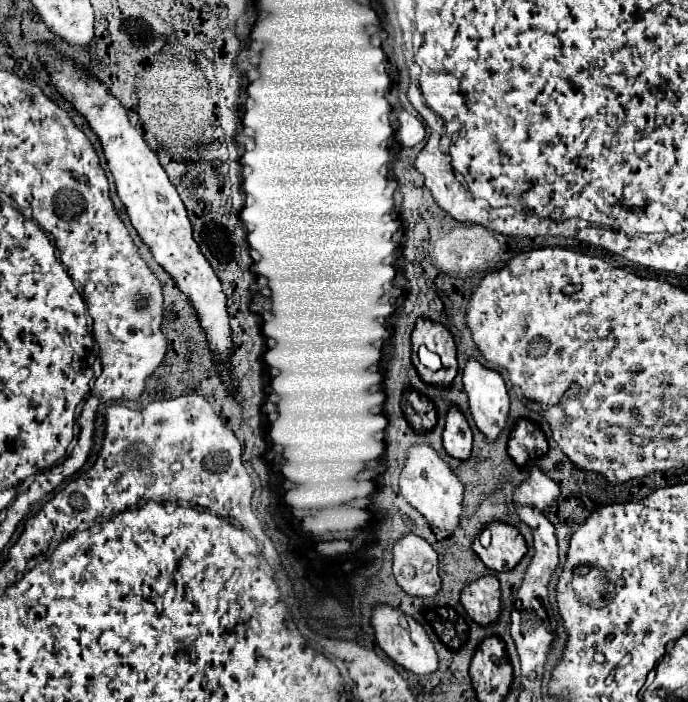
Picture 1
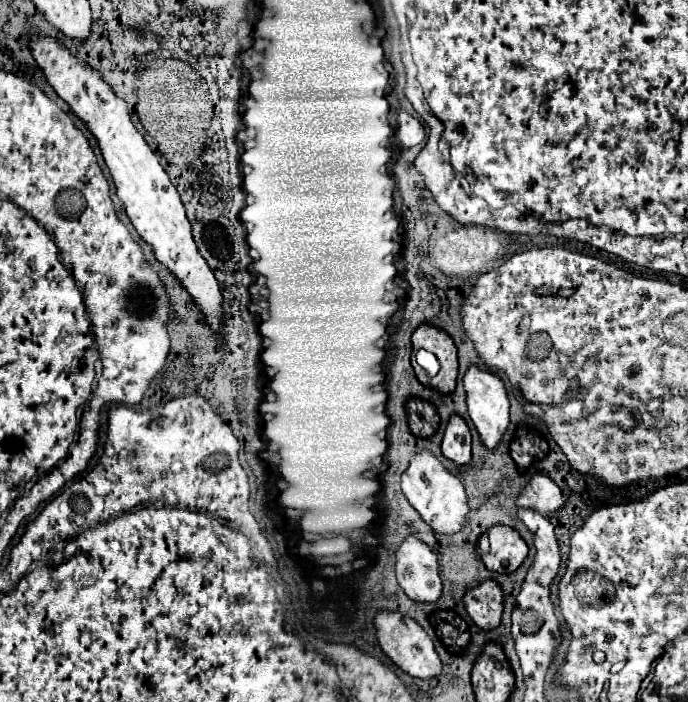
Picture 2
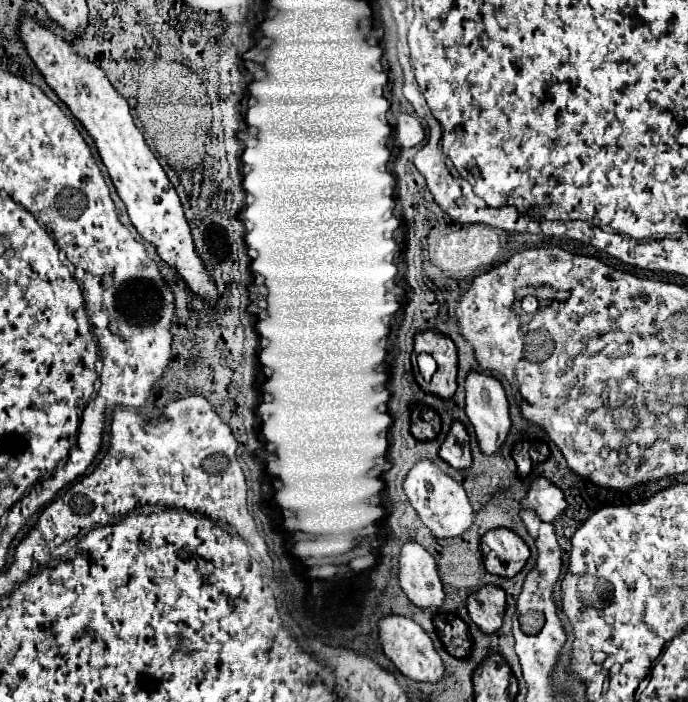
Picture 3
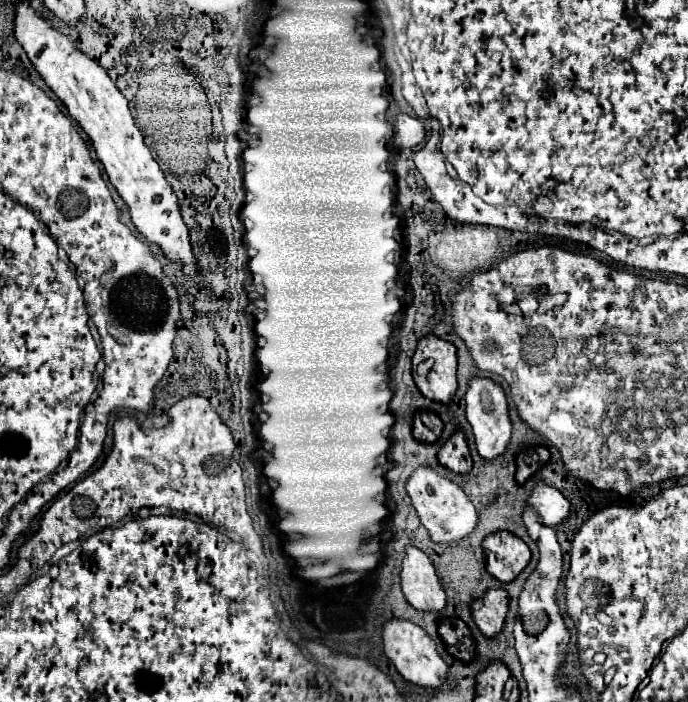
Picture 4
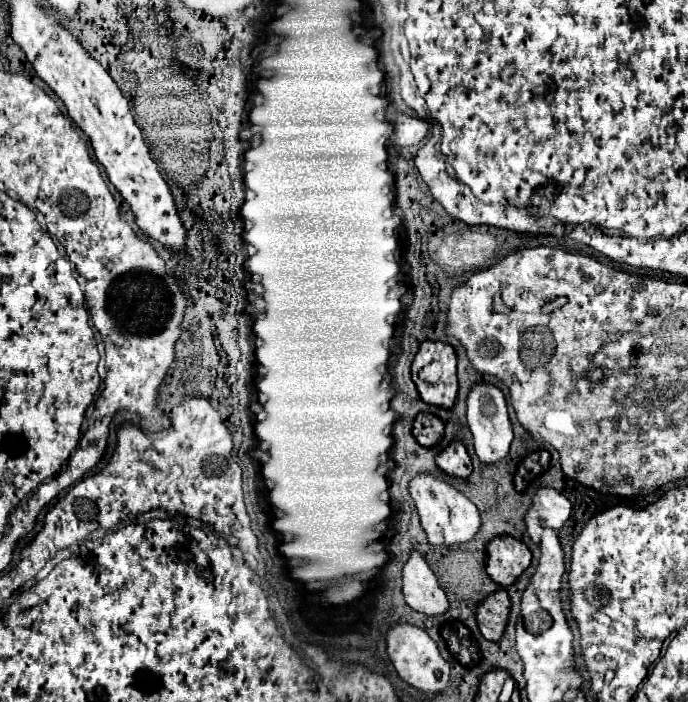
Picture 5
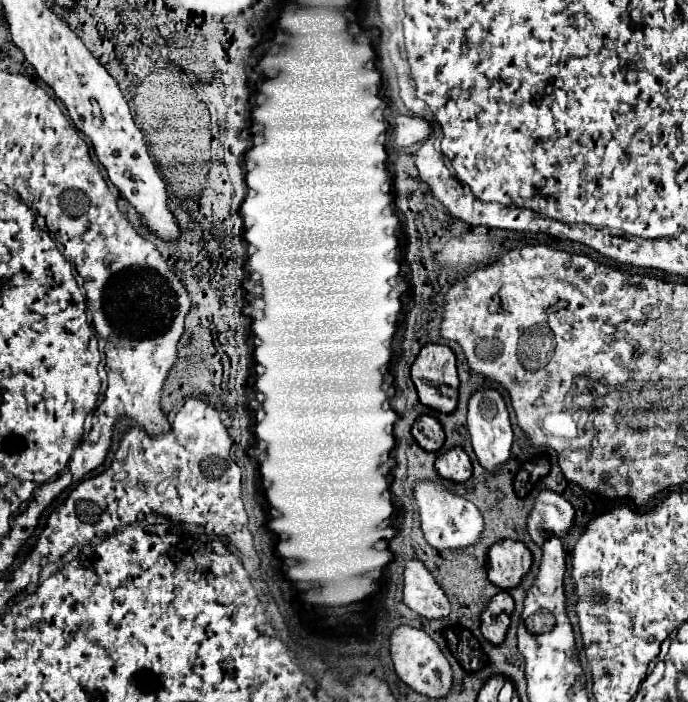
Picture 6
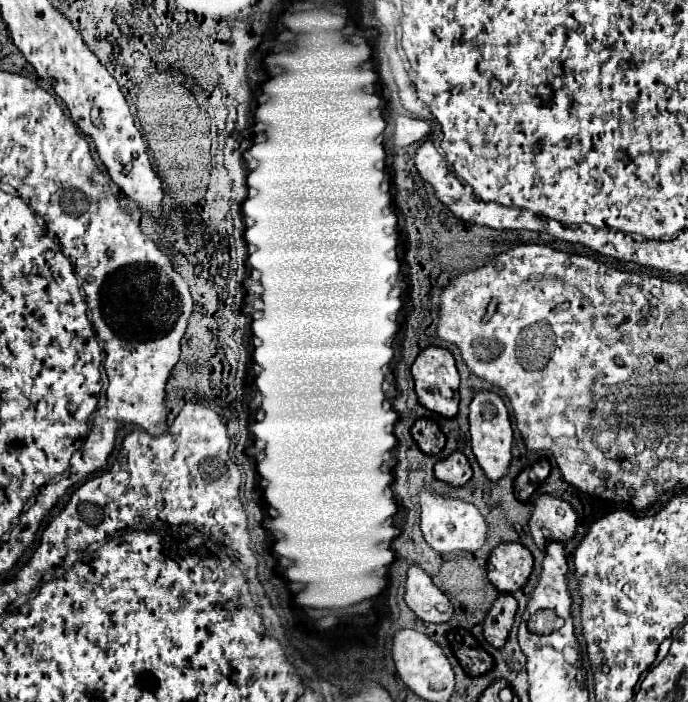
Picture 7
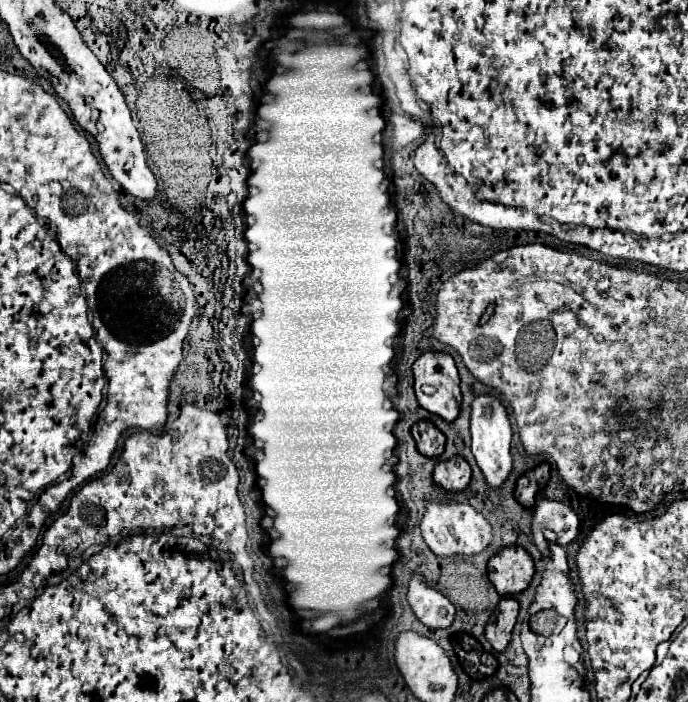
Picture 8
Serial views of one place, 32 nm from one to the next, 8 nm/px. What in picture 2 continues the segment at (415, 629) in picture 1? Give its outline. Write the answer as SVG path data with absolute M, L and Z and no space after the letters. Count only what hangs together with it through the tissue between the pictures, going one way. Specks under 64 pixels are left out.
M382 610L374 618L374 626L376 626L376 638L378 638L380 648L404 672L408 672L410 676L416 676L416 678L434 678L434 676L440 674L442 662L440 662L440 658L434 650L434 644L432 644L430 636L410 616L402 616L400 612Z

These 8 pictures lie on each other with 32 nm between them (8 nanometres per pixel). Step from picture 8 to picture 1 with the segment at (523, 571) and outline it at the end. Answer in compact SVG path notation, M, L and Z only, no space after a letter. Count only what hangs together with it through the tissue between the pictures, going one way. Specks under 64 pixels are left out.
M492 520L486 528L490 530L492 540L488 546L482 546L480 536L476 536L472 544L474 552L490 570L498 570L498 572L512 570L526 554L524 536L518 532L518 528L500 520Z

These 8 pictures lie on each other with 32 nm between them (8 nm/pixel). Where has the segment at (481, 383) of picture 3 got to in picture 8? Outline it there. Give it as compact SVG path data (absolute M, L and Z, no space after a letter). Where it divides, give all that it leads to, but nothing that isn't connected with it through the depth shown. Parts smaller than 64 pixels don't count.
M480 394L472 402L472 414L470 414L470 432L472 432L472 454L488 480L490 486L500 486L506 476L512 470L512 456L510 456L510 444L512 444L512 428L508 422L508 412L504 404L494 394Z

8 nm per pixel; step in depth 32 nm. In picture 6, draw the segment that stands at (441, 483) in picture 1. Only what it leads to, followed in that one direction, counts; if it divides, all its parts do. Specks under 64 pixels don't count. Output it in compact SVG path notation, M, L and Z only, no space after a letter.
M418 480L414 484L412 496L418 504L422 532L430 546L434 546L438 550L454 550L454 548L464 548L464 546L476 544L480 540L480 532L484 528L482 514L464 496L456 494L454 490L442 486L440 482L434 482L434 480Z

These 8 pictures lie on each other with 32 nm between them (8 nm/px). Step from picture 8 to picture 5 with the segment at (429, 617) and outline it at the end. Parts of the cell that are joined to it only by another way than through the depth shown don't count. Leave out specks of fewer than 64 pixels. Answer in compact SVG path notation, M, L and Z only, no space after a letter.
M410 550L402 570L402 592L410 608L424 614L444 614L448 600L424 554Z

